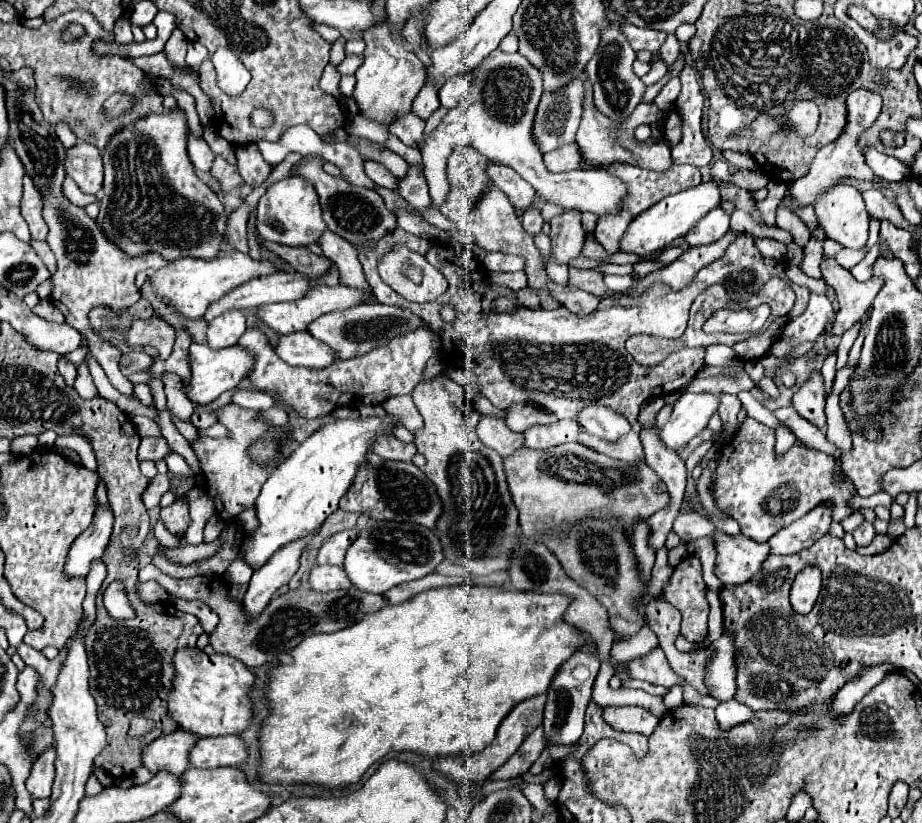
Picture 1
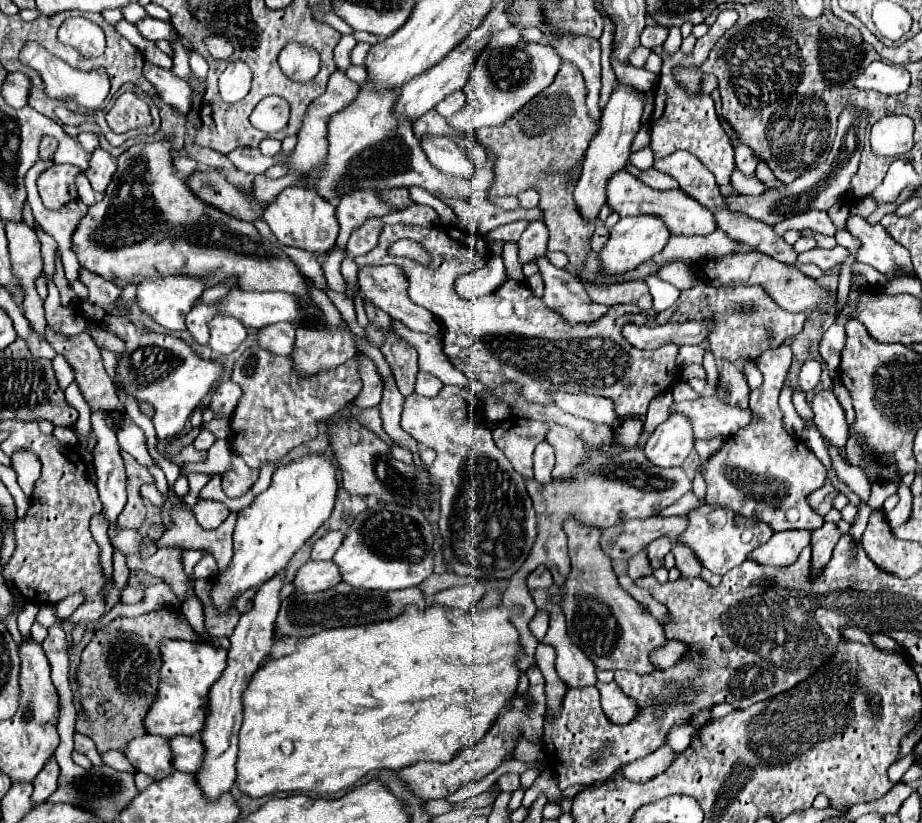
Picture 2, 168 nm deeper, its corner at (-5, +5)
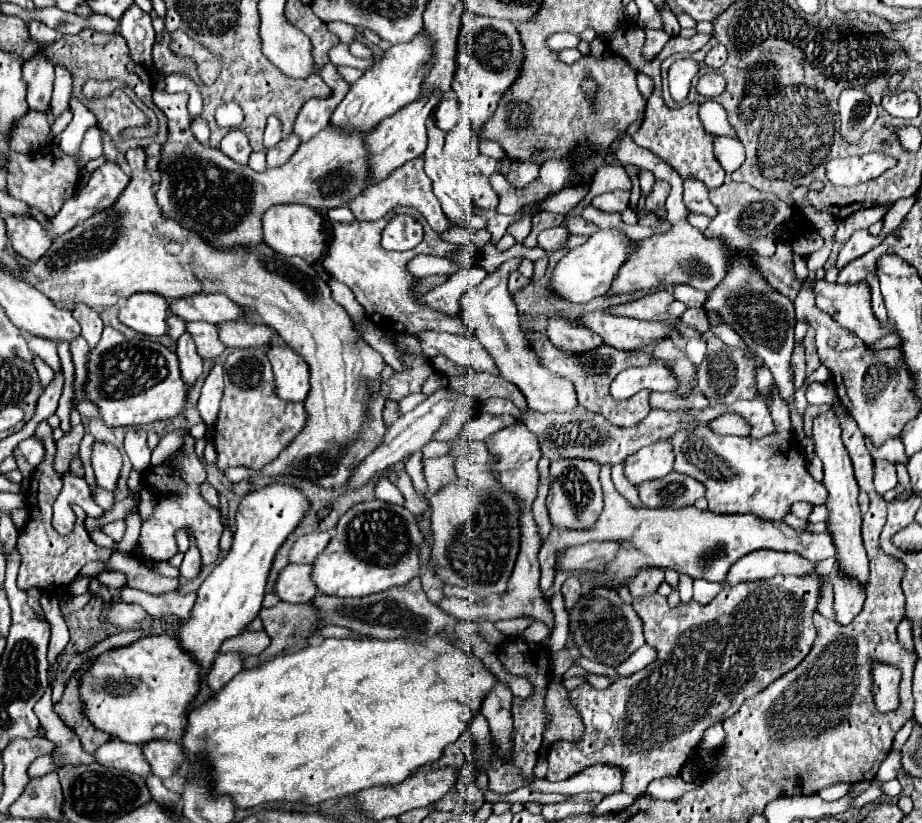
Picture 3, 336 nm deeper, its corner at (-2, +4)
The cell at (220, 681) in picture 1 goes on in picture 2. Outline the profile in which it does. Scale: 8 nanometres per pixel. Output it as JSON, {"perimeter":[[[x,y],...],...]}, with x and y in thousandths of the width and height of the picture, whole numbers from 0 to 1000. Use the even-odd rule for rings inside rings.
{"perimeter":[[[176,779],[176,813],[167,859],[158,869],[158,888],[165,893],[217,893],[223,883],[228,835],[245,813],[245,791],[221,779]]]}

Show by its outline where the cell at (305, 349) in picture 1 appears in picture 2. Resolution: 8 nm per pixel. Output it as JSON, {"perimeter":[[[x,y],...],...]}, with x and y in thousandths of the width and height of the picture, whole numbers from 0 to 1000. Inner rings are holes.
{"perimeter":[[[299,392],[295,397],[280,400],[280,419],[299,429],[299,431],[317,431],[321,397],[317,392]]]}

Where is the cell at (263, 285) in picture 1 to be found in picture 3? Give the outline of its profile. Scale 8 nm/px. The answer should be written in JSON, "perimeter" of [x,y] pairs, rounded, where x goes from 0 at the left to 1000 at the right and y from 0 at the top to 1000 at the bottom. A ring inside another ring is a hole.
{"perimeter":[[[198,406],[192,413],[192,425],[190,428],[192,428],[192,435],[194,435],[194,450],[196,450],[198,464],[203,469],[209,469],[211,462],[218,457],[220,437],[214,430],[214,423],[209,420],[209,413],[207,413],[205,406]]]}

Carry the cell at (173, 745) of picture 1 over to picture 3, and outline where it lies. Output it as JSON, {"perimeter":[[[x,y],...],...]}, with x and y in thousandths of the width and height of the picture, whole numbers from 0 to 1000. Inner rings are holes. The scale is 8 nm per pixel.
{"perimeter":[[[131,899],[114,902],[103,911],[103,926],[112,931],[120,931],[127,936],[136,936],[142,940],[159,943],[164,938],[159,923],[155,921],[151,904],[138,904]]]}

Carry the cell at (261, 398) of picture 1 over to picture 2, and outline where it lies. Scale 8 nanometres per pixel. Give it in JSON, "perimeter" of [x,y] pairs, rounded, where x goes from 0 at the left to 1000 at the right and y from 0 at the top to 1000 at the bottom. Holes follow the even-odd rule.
{"perimeter":[[[243,461],[243,463],[239,463],[239,465],[234,468],[226,495],[234,499],[234,509],[243,509],[243,507],[249,504],[249,499],[256,497],[260,482],[262,482],[260,468],[256,468],[256,465],[249,463],[249,461]]]}

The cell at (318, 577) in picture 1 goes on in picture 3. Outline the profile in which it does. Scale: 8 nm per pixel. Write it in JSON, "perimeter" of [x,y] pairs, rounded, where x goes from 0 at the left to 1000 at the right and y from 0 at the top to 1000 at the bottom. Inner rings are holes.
{"perimeter":[[[313,685],[303,695],[300,707],[296,712],[296,722],[307,731],[324,734],[342,727],[344,717],[337,707],[337,688],[335,685]]]}

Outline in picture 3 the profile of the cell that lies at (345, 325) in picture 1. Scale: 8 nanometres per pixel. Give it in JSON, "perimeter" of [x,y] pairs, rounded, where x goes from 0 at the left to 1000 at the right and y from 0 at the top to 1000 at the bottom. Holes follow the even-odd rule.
{"perimeter":[[[298,416],[290,433],[296,445],[300,481],[309,488],[329,488],[335,479],[333,440],[307,416]]]}

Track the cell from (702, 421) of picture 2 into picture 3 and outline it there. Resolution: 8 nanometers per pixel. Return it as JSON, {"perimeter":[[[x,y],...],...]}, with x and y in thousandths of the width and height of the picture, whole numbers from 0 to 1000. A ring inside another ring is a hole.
{"perimeter":[[[530,484],[524,488],[524,496],[533,503],[552,503],[559,510],[565,510],[567,515],[574,515],[574,522],[582,530],[585,542],[587,542],[587,552],[595,559],[608,559],[608,557],[630,557],[630,559],[645,559],[652,566],[661,564],[667,566],[671,561],[678,561],[680,554],[689,552],[693,544],[702,542],[702,539],[710,539],[715,535],[723,535],[728,532],[736,518],[752,518],[758,510],[769,513],[775,510],[789,501],[799,501],[806,508],[812,510],[815,515],[815,530],[817,532],[828,532],[834,530],[836,525],[841,525],[836,503],[830,493],[830,488],[825,484],[817,484],[817,486],[802,486],[797,491],[771,491],[765,498],[741,498],[741,501],[723,501],[723,498],[706,498],[702,503],[702,508],[697,508],[693,515],[684,518],[684,520],[671,520],[667,515],[663,515],[661,510],[656,510],[654,505],[650,505],[648,501],[637,501],[632,493],[624,496],[624,501],[593,501],[593,503],[585,503],[580,498],[574,496],[561,496],[554,486],[550,484]]]}

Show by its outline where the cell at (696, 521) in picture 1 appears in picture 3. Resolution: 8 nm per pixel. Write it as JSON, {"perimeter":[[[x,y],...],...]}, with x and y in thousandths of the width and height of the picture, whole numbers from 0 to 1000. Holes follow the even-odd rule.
{"perimeter":[[[637,659],[615,666],[602,683],[602,693],[650,693],[654,685],[667,678],[671,668],[669,659]]]}

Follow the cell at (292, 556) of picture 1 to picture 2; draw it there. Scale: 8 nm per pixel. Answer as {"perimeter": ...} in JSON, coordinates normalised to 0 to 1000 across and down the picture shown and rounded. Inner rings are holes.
{"perimeter":[[[308,694],[306,699],[297,699],[293,708],[286,708],[284,716],[278,718],[273,728],[273,740],[267,742],[254,769],[249,772],[249,791],[247,791],[247,810],[228,837],[228,859],[226,859],[226,874],[223,883],[219,888],[219,903],[223,908],[223,922],[219,934],[213,939],[219,961],[234,971],[236,966],[249,961],[254,947],[256,947],[256,917],[258,917],[258,888],[262,883],[262,847],[265,840],[275,820],[280,815],[282,803],[291,796],[295,781],[297,781],[297,755],[299,745],[304,740],[304,716],[308,713]]]}

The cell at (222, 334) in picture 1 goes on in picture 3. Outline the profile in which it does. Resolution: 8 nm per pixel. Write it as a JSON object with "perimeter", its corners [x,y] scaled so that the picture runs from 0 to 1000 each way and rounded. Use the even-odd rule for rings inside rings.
{"perimeter":[[[207,391],[207,394],[201,394],[201,403],[207,406],[207,411],[209,411],[209,416],[211,416],[214,428],[216,428],[218,435],[233,437],[235,433],[240,433],[244,428],[244,420],[238,413],[233,394]]]}

